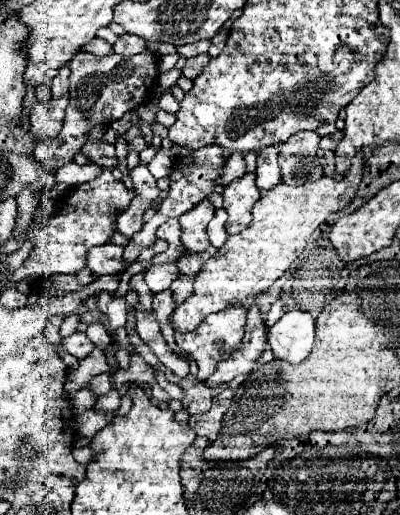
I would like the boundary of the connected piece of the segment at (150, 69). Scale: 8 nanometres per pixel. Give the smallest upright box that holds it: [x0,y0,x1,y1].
[55,49,159,151]

